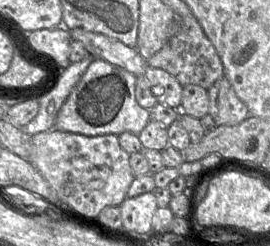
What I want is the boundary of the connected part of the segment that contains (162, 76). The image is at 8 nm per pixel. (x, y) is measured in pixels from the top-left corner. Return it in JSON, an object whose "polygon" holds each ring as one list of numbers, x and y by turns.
{"polygon":[[147,66,144,76,149,81,158,103,180,109,184,86,175,77,163,69,151,66]]}

